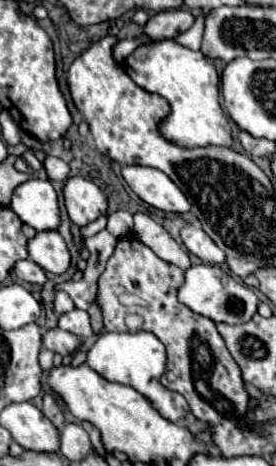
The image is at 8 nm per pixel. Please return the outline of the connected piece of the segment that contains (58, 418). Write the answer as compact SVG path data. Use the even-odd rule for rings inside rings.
M45 394L45 398L43 398L43 406L41 406L41 412L57 426L57 430L63 430L63 426L65 426L65 420L63 420L63 412L61 412L61 408L59 408L59 404L57 404L57 400L55 400L55 396L53 394Z

